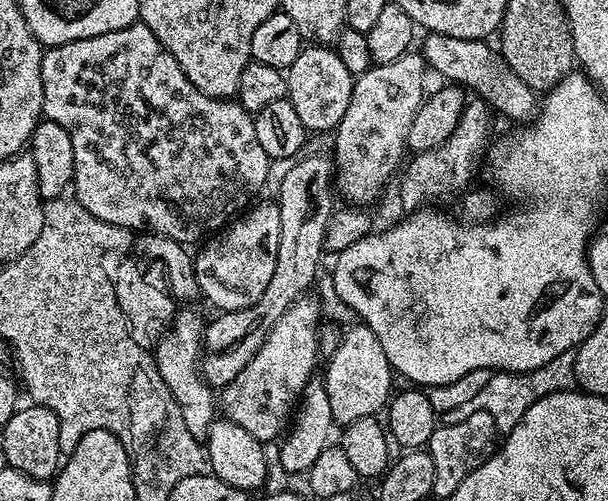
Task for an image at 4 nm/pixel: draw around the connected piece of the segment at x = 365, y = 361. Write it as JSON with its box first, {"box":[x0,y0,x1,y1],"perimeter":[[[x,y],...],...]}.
{"box":[322,323,394,427],"perimeter":[[[354,323],[350,329],[345,328],[338,347],[327,359],[322,378],[335,424],[345,427],[356,419],[375,416],[389,404],[394,372],[384,354],[384,347],[367,325]]]}

